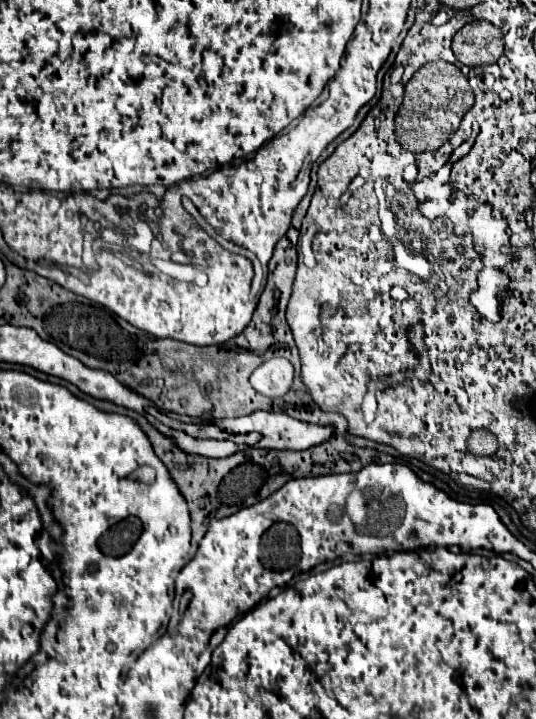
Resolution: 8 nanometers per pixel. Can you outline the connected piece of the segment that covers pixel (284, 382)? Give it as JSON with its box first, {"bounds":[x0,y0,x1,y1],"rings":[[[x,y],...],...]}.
{"bounds":[249,357,293,398],"rings":[[[283,357],[271,358],[254,370],[249,381],[259,394],[279,398],[291,388],[293,364]]]}

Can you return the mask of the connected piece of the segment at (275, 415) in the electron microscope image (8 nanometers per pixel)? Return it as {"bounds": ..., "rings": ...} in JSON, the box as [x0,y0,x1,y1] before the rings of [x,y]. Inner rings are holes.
{"bounds":[225,412,333,450],"rings":[[[253,412],[251,416],[225,420],[225,426],[227,426],[229,434],[259,432],[261,440],[257,442],[257,448],[267,448],[267,450],[307,450],[307,448],[317,446],[317,444],[321,444],[321,442],[325,442],[327,438],[333,436],[331,426],[307,424],[307,422],[295,420],[295,418],[287,416],[287,414],[279,414],[279,412]]]}

